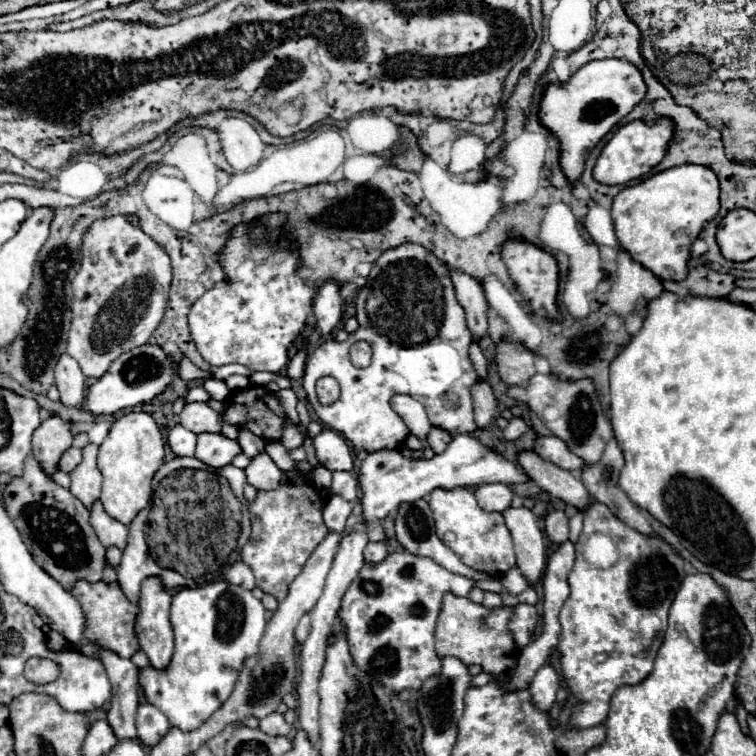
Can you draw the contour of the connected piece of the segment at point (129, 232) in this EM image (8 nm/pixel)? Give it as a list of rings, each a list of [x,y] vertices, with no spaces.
[[[112,216],[100,222],[94,222],[84,236],[82,248],[82,266],[78,276],[72,282],[74,302],[72,302],[72,326],[68,332],[68,356],[72,356],[84,376],[100,378],[108,366],[124,352],[146,344],[150,334],[160,324],[168,304],[168,286],[172,280],[172,266],[168,254],[162,246],[156,246],[140,226],[128,222],[124,216]]]

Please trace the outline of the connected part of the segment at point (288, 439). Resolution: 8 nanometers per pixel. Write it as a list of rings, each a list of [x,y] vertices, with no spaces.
[[[290,420],[286,422],[286,430],[284,430],[284,438],[282,438],[282,446],[284,446],[288,452],[292,452],[294,448],[302,446],[302,434],[300,434],[300,430],[298,430]]]

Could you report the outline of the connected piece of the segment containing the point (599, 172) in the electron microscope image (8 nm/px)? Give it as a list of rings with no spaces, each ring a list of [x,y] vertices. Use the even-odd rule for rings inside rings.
[[[628,122],[616,130],[616,134],[608,140],[602,154],[598,156],[594,164],[594,180],[600,184],[626,184],[630,180],[636,180],[644,174],[648,174],[662,158],[664,150],[668,148],[668,138],[672,138],[672,122],[660,122],[646,124],[646,122]]]

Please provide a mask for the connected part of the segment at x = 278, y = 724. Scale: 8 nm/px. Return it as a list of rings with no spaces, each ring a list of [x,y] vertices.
[[[276,712],[276,714],[270,714],[268,718],[260,720],[260,730],[268,736],[288,736],[292,728],[286,724],[284,716]]]

